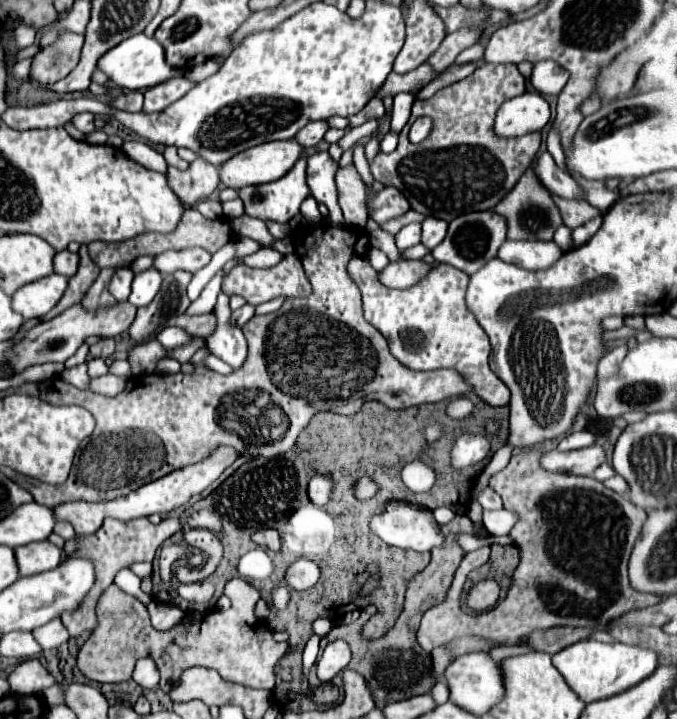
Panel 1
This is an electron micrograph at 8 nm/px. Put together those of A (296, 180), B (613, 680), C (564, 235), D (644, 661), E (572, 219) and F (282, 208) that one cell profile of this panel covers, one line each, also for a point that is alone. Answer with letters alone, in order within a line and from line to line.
A F
B D
C
E

